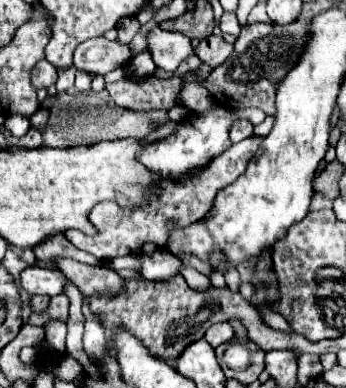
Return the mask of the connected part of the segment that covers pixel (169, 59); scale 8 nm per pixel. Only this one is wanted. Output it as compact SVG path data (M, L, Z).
M154 28L148 34L148 48L152 50L154 62L158 68L176 72L178 66L194 54L192 40L182 32L164 32L160 28Z

